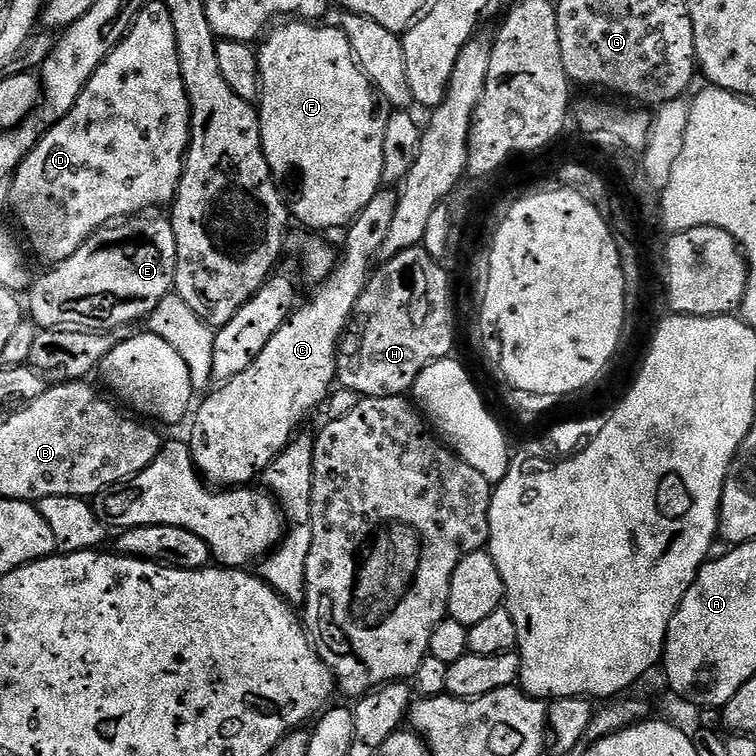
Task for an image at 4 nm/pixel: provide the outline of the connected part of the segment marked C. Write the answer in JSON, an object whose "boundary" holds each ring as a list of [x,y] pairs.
{"boundary":[[[381,190],[376,197],[370,202],[366,202],[366,206],[357,216],[352,219],[352,223],[348,225],[344,236],[344,252],[339,253],[336,261],[336,269],[328,275],[328,279],[319,285],[320,288],[313,294],[312,300],[308,300],[299,305],[296,311],[289,316],[287,322],[278,330],[278,334],[274,334],[274,338],[270,338],[270,342],[266,342],[266,350],[262,350],[262,354],[258,354],[258,358],[254,358],[254,362],[250,362],[250,366],[246,366],[246,370],[242,370],[242,374],[238,374],[238,378],[230,378],[223,381],[219,385],[217,392],[209,391],[204,401],[199,401],[198,407],[195,409],[194,417],[196,421],[192,424],[192,440],[190,439],[190,447],[192,449],[192,460],[196,463],[196,471],[209,485],[215,486],[220,490],[231,490],[241,486],[248,486],[253,483],[252,479],[259,477],[274,462],[274,458],[282,450],[286,450],[288,443],[301,431],[300,423],[315,410],[316,407],[323,405],[327,401],[330,393],[333,391],[334,385],[337,383],[336,378],[336,349],[340,346],[340,337],[343,336],[345,328],[348,326],[352,310],[360,295],[366,290],[369,280],[372,278],[374,265],[377,263],[382,248],[382,242],[386,240],[386,234],[390,232],[390,222],[394,222],[394,210],[396,209],[397,193],[392,190]]]}

